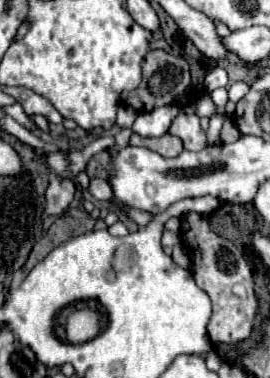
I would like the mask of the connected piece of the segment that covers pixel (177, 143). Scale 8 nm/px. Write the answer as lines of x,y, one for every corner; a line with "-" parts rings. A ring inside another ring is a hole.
169,132
157,138
143,138
139,134
131,136
131,146
143,146
149,148
153,152
159,152
161,156
179,156
179,152
183,152
183,142
177,136
171,136

